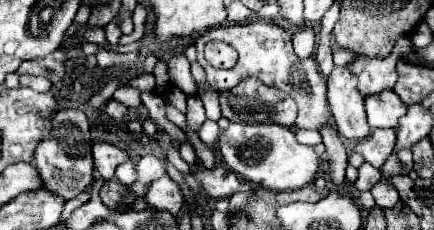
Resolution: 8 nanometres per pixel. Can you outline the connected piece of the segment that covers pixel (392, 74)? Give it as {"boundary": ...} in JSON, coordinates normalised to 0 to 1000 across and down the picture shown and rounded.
{"boundary":[[[929,161],[915,174],[906,226],[892,252],[846,252],[823,243],[800,296],[823,330],[823,391],[836,417],[873,409],[882,391],[901,391],[915,348],[915,261],[938,252],[947,226],[947,174]]]}

